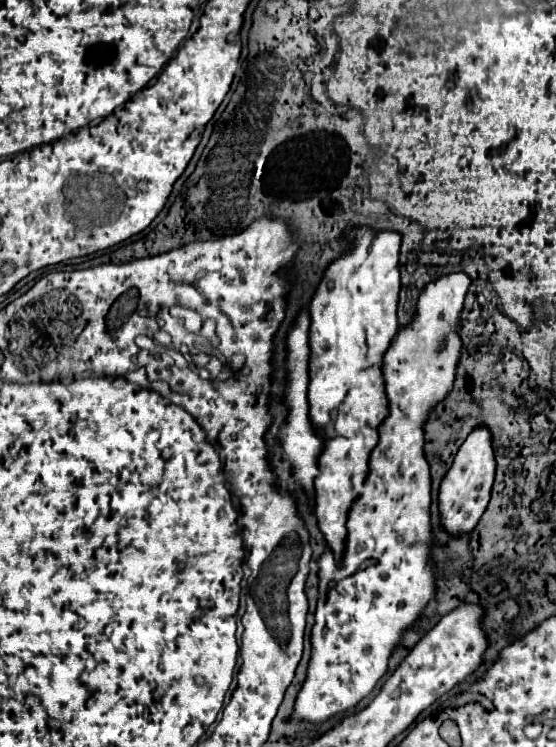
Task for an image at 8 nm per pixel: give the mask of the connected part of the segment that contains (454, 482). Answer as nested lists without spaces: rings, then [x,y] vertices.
[[[477,427],[461,445],[451,469],[445,473],[439,487],[441,527],[449,535],[461,537],[461,535],[469,535],[475,529],[477,521],[481,519],[489,503],[493,477],[495,477],[495,457],[493,457],[493,447],[491,447],[491,433],[487,431],[487,427]]]

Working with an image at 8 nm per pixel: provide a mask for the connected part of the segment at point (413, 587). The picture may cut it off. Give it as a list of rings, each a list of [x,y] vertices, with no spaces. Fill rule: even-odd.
[[[453,273],[453,275],[447,275],[447,277],[441,277],[433,283],[429,283],[423,291],[421,291],[421,297],[417,301],[417,317],[407,325],[407,327],[401,327],[401,331],[397,333],[393,345],[389,347],[389,351],[385,353],[385,391],[387,391],[387,397],[389,397],[389,417],[387,421],[381,425],[381,437],[379,437],[379,443],[377,443],[377,449],[373,451],[371,455],[371,461],[369,461],[369,477],[365,481],[365,491],[363,491],[363,497],[355,501],[353,509],[351,509],[351,515],[349,515],[349,521],[347,521],[347,545],[345,545],[345,555],[343,555],[343,563],[341,567],[335,565],[333,561],[333,553],[327,549],[323,553],[323,557],[319,559],[319,603],[317,603],[317,611],[315,611],[315,625],[313,625],[313,633],[311,633],[311,645],[313,645],[313,651],[311,651],[311,661],[309,661],[309,671],[307,671],[307,679],[297,695],[297,703],[295,703],[295,713],[293,717],[299,717],[299,719],[305,719],[305,721],[315,721],[315,723],[321,723],[321,721],[327,721],[329,717],[333,717],[335,713],[339,711],[345,711],[345,709],[351,709],[353,705],[357,705],[363,697],[367,697],[375,683],[385,675],[387,671],[387,659],[391,655],[391,651],[397,647],[397,641],[401,639],[401,633],[405,633],[407,627],[411,627],[411,623],[419,617],[419,613],[427,607],[427,601],[433,599],[435,595],[435,583],[433,583],[433,569],[431,569],[431,563],[429,563],[429,547],[431,547],[431,527],[429,527],[429,517],[425,521],[425,511],[429,511],[429,507],[425,507],[425,503],[431,503],[431,475],[429,475],[429,465],[425,461],[425,455],[423,455],[423,425],[425,425],[425,417],[429,415],[429,409],[433,403],[437,403],[441,397],[445,397],[445,393],[449,393],[449,385],[453,385],[453,373],[457,369],[457,357],[461,353],[461,339],[459,339],[459,333],[457,333],[457,323],[459,323],[459,313],[463,309],[463,301],[465,301],[465,295],[467,295],[467,289],[471,285],[471,279],[465,275],[465,273]]]

